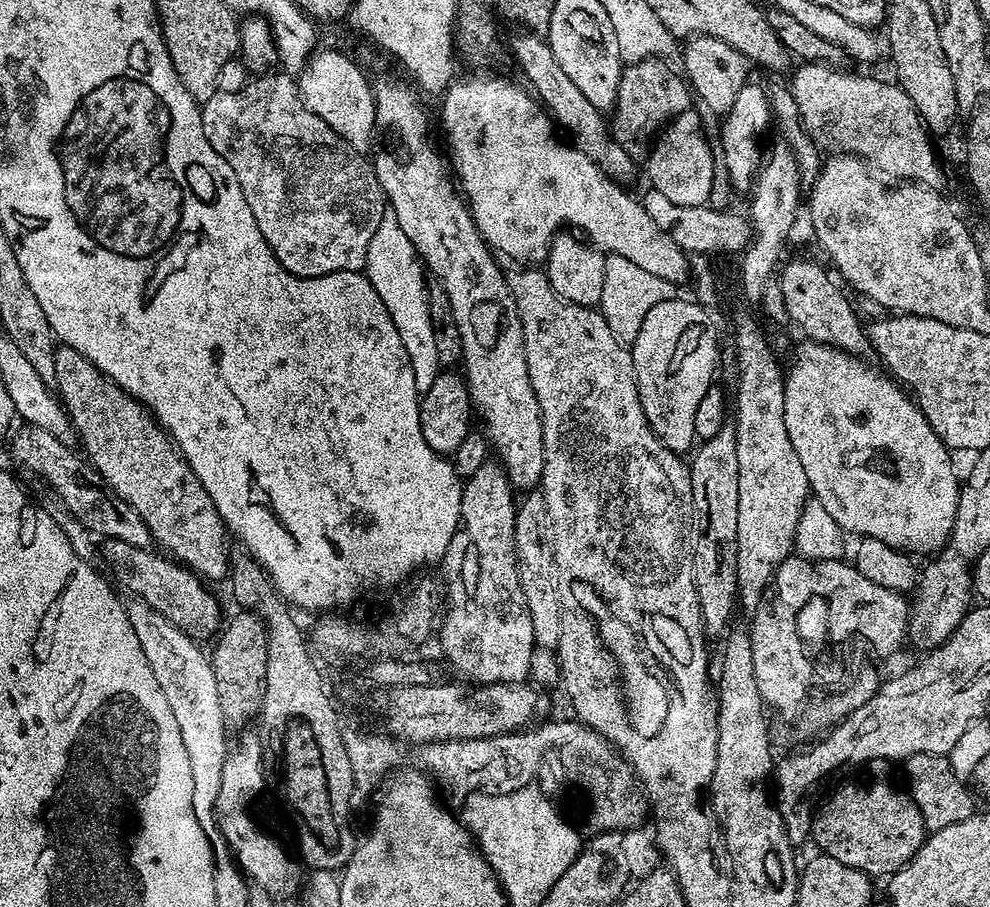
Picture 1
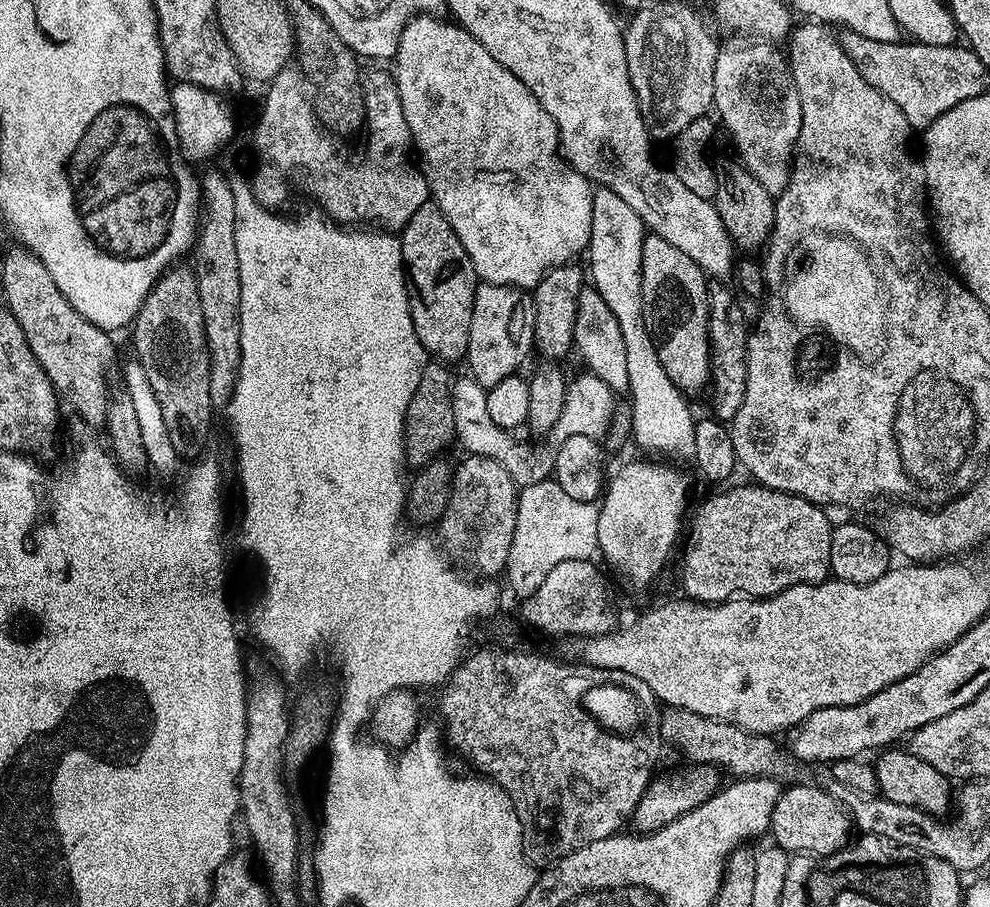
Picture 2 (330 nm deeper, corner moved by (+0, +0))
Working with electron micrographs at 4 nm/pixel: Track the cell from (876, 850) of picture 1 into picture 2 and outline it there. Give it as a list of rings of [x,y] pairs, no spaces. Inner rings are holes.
[[[793,783],[781,791],[774,806],[770,836],[776,839],[773,840],[775,847],[782,848],[789,854],[829,856],[849,843],[854,825],[841,801],[839,804],[824,789],[804,783]]]

